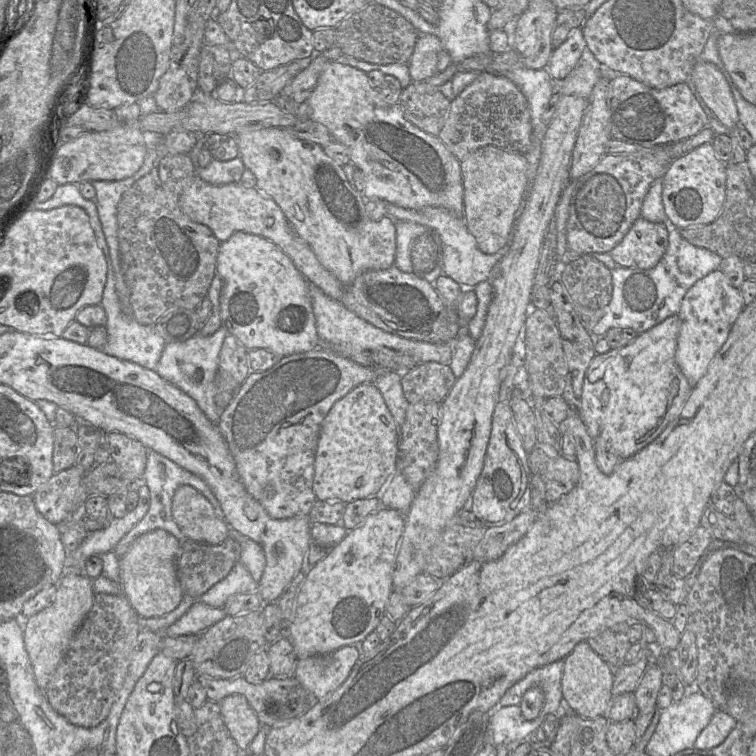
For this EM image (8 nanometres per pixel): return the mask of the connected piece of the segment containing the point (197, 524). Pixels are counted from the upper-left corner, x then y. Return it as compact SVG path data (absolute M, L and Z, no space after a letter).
M183 485L177 489L172 500L172 515L187 540L218 545L229 537L230 527L226 521L216 515L211 503L192 486Z

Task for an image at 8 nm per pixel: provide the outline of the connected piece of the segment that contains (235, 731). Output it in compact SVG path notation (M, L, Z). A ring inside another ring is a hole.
M240 694L225 697L219 706L230 737L235 740L241 751L248 751L250 743L261 727L255 711Z

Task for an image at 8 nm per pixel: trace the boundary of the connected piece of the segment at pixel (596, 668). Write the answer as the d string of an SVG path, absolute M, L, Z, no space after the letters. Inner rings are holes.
M586 641L577 643L563 659L561 692L570 710L585 719L606 714L613 694L613 674L607 664L591 649Z

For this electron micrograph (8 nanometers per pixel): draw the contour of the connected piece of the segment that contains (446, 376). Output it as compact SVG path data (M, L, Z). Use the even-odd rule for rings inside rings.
M437 362L420 363L400 376L403 394L409 404L442 403L457 380L450 365Z

